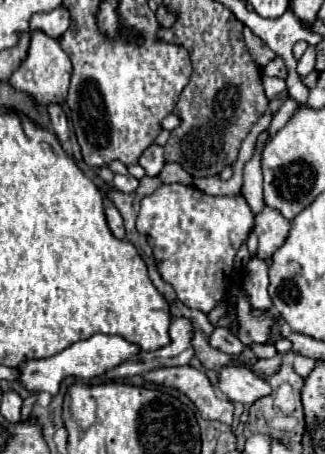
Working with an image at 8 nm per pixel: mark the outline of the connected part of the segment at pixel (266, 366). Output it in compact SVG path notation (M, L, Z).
M277 353L277 355L271 357L271 359L259 359L259 361L251 367L251 371L265 373L265 377L269 377L269 375L273 375L273 371L277 371L277 367L281 367L283 359L285 359L283 353Z

